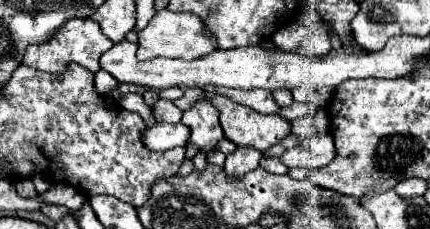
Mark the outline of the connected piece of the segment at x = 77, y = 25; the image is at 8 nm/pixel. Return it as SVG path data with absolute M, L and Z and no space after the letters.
M69 19L49 41L39 45L29 45L27 53L23 57L23 63L35 69L41 69L45 73L63 73L69 63L79 63L91 73L99 71L99 57L113 47L113 41L97 29L97 21L93 19Z

